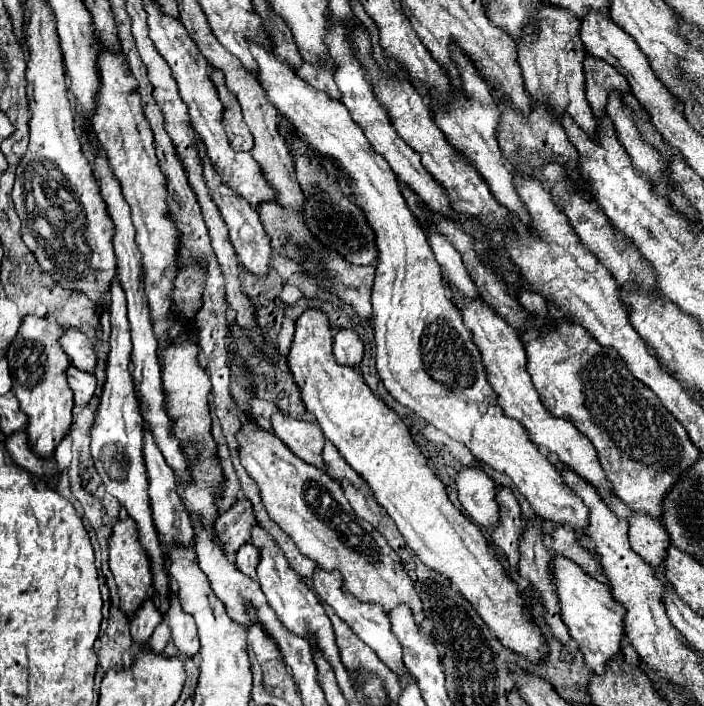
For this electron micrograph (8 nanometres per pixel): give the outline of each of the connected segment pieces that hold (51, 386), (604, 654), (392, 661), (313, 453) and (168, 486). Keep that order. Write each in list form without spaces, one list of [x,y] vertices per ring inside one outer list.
[[[27,315],[23,325],[7,351],[7,361],[13,377],[13,391],[21,403],[21,411],[27,415],[27,441],[29,449],[47,459],[53,455],[55,447],[65,439],[69,427],[73,423],[71,409],[73,409],[73,391],[67,385],[65,369],[69,367],[69,357],[59,345],[61,327],[47,323],[43,317]]]
[[[551,551],[551,581],[555,587],[555,595],[559,599],[561,607],[561,619],[569,629],[569,635],[579,643],[585,663],[597,671],[605,671],[605,661],[613,659],[621,649],[621,637],[623,637],[623,615],[625,609],[617,605],[617,601],[611,597],[609,585],[599,583],[597,579],[589,577],[577,563],[571,559],[557,555]]]
[[[315,567],[315,571],[313,571],[313,591],[315,591],[327,605],[331,605],[331,607],[335,609],[335,613],[377,653],[377,657],[381,657],[381,661],[383,661],[393,673],[397,673],[397,677],[399,677],[401,683],[409,677],[409,673],[407,673],[407,669],[405,669],[405,665],[403,665],[403,659],[401,659],[399,641],[397,641],[397,637],[393,637],[389,619],[387,619],[385,611],[381,609],[381,605],[371,603],[371,601],[361,601],[361,599],[357,599],[355,595],[351,595],[351,593],[345,589],[343,577],[341,577],[341,573],[339,573],[337,569],[325,571],[325,569],[321,569],[321,567]]]
[[[279,411],[273,417],[273,433],[305,463],[323,469],[321,449],[325,437],[321,429],[313,421],[297,421],[281,415]]]
[[[145,423],[143,459],[145,459],[145,467],[147,467],[147,477],[149,477],[149,499],[151,499],[153,521],[155,521],[155,527],[157,527],[157,531],[159,531],[161,543],[167,545],[167,547],[169,547],[173,541],[179,541],[179,543],[191,543],[191,539],[195,537],[195,531],[193,531],[193,525],[191,525],[189,515],[185,513],[185,509],[183,509],[183,505],[181,505],[181,499],[177,497],[177,481],[175,481],[175,473],[173,473],[173,469],[165,463],[163,453],[157,449],[155,437],[153,437],[153,433],[151,433],[151,429],[149,429],[147,423]]]

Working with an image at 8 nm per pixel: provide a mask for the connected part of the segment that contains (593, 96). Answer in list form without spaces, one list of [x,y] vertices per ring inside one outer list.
[[[587,55],[585,59],[585,85],[587,85],[587,101],[595,113],[595,117],[599,117],[605,111],[605,103],[609,97],[611,89],[619,89],[621,93],[625,93],[625,99],[629,99],[629,89],[627,89],[627,81],[625,77],[613,69],[611,65],[607,65],[601,59],[593,59]]]

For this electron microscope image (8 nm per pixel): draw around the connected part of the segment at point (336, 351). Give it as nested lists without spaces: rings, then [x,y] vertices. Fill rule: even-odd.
[[[339,329],[333,337],[333,355],[339,365],[355,367],[363,359],[363,341],[351,329]]]

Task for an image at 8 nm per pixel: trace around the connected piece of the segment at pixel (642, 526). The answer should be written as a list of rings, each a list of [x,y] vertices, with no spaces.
[[[633,513],[629,519],[629,541],[635,553],[639,553],[645,561],[651,561],[659,579],[665,581],[663,575],[663,551],[669,545],[667,531],[661,523],[643,517],[643,513]]]

